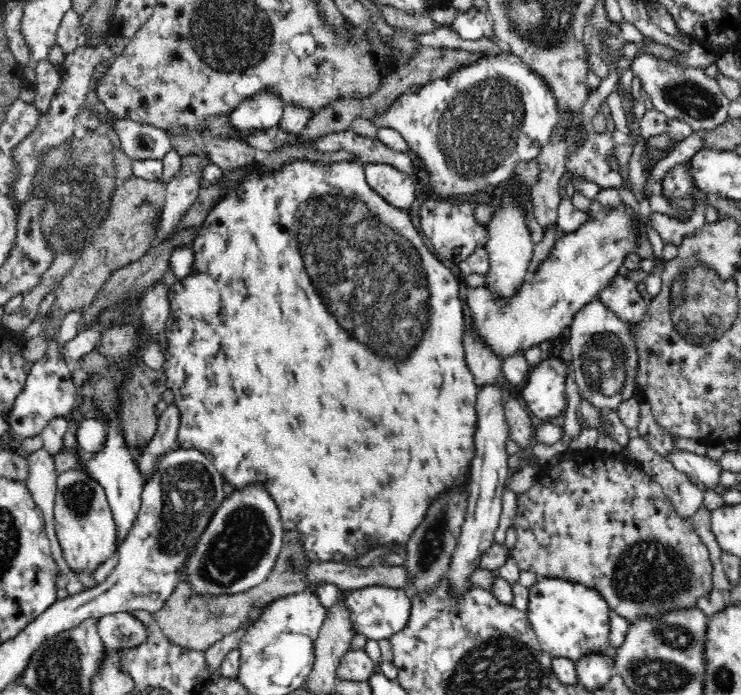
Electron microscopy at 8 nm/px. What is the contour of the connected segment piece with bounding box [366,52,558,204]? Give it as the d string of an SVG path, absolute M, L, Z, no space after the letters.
M496 52L496 56L482 58L426 86L398 94L388 106L384 106L380 112L372 112L366 120L376 128L386 126L400 132L408 142L408 150L414 150L424 162L432 190L440 198L458 204L472 198L476 192L508 182L514 176L518 162L536 160L558 122L558 114L556 100L542 78L536 76L532 68L516 54Z

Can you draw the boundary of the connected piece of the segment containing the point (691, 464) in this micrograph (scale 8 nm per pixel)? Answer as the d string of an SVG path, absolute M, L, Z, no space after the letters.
M674 452L670 454L670 464L678 468L680 472L688 474L692 480L696 478L696 484L704 484L706 488L720 486L724 468L710 456L696 456L692 452Z

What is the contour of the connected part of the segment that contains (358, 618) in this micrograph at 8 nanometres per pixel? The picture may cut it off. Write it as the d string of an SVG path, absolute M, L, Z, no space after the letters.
M368 586L362 590L352 590L346 596L346 604L352 610L352 622L358 634L366 636L368 640L382 640L396 636L404 628L408 628L408 622L412 618L412 600L406 592L406 588L388 588L388 586Z

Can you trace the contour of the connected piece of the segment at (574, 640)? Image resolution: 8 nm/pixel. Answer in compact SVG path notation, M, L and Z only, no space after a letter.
M538 578L528 588L528 618L542 650L554 656L580 660L588 650L600 650L614 660L616 648L608 644L608 614L610 606L600 592L558 578Z

